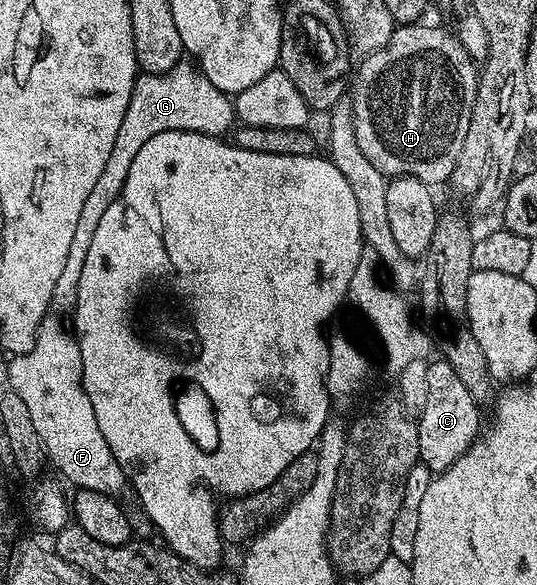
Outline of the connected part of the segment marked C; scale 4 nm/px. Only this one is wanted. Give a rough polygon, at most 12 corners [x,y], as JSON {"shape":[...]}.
{"shape":[[447,361],[428,367],[418,458],[447,471],[480,434],[480,406]]}

